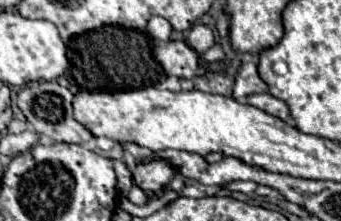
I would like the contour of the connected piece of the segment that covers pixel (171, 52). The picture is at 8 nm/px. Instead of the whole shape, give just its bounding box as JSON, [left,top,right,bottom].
[155,40,199,80]

